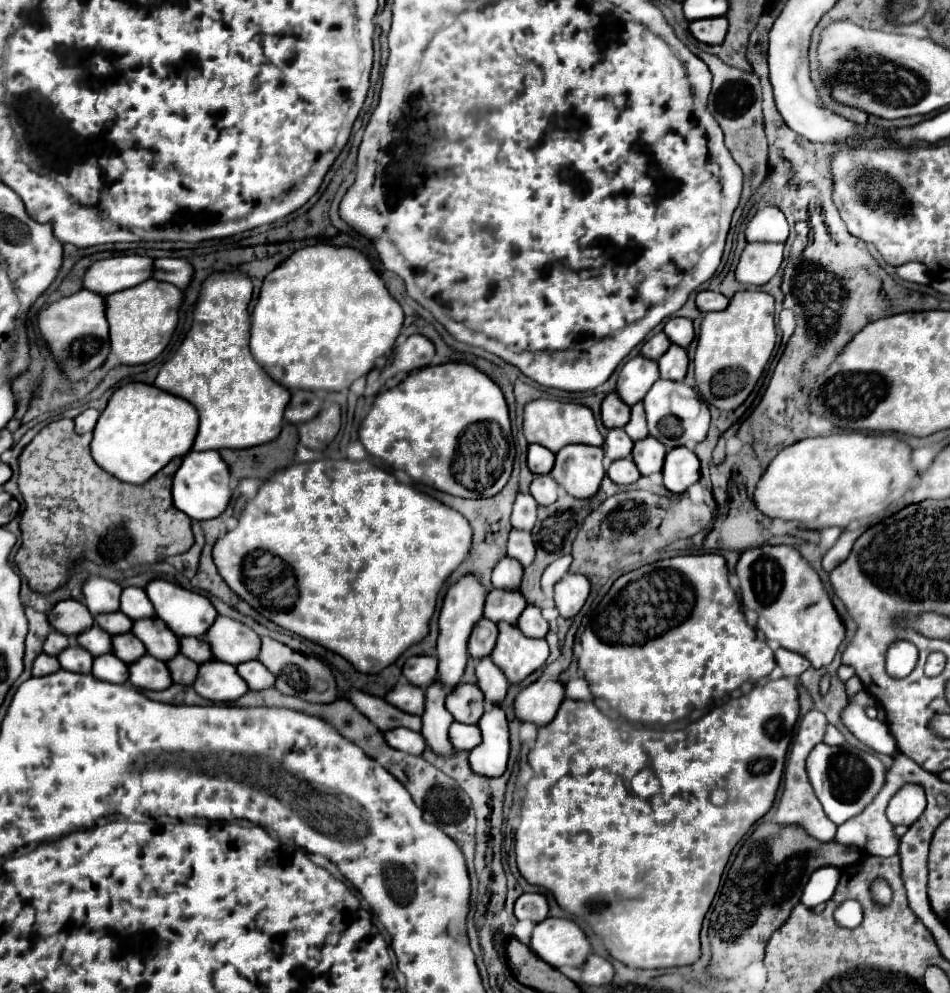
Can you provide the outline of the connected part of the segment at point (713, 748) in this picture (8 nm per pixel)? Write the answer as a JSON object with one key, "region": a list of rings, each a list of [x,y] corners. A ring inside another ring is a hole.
{"region":[[[773,680],[773,682],[757,684],[749,694],[715,706],[697,722],[675,732],[649,730],[649,728],[637,730],[625,722],[611,720],[593,702],[563,700],[553,722],[539,728],[537,744],[531,750],[533,760],[531,760],[531,752],[527,756],[535,776],[525,786],[525,798],[521,804],[521,824],[515,832],[515,854],[517,854],[517,868],[521,876],[529,884],[547,888],[555,896],[561,910],[573,916],[585,918],[591,924],[593,932],[603,940],[609,956],[623,962],[625,966],[673,968],[673,966],[687,966],[697,962],[701,956],[701,942],[699,942],[701,922],[705,912],[711,906],[711,900],[715,898],[715,892],[721,882],[721,872],[725,870],[735,844],[749,832],[749,828],[759,818],[763,818],[769,812],[769,808],[775,802],[775,794],[781,784],[785,756],[791,744],[797,716],[799,716],[797,680]]]}

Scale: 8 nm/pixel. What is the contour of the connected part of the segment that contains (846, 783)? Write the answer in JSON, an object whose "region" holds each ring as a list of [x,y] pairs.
{"region":[[[819,744],[813,748],[813,752],[807,758],[807,772],[815,788],[815,794],[823,804],[823,810],[829,816],[829,820],[833,820],[835,824],[843,824],[853,816],[861,814],[865,806],[873,802],[873,798],[885,784],[887,768],[871,752],[865,752],[853,746],[841,748],[841,746]]]}

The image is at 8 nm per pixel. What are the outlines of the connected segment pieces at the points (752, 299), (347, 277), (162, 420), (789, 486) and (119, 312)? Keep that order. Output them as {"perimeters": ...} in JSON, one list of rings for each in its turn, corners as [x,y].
{"perimeters":[[[[743,290],[731,298],[729,308],[705,314],[693,362],[697,390],[707,404],[719,410],[733,410],[751,394],[776,345],[773,312],[773,296],[759,290]]],[[[315,244],[315,246],[305,246],[297,252],[293,252],[285,262],[281,262],[273,272],[269,272],[263,280],[259,300],[253,308],[251,314],[251,352],[255,360],[265,368],[265,372],[279,382],[285,388],[303,388],[303,390],[347,390],[359,376],[365,376],[373,366],[379,356],[389,352],[401,332],[403,326],[403,310],[397,300],[391,298],[385,282],[379,278],[379,274],[373,270],[371,262],[367,260],[365,254],[361,254],[355,248],[349,246],[331,246],[331,244]]],[[[129,382],[113,392],[93,430],[93,460],[121,482],[143,484],[175,456],[185,456],[197,436],[199,418],[187,400],[151,384]]],[[[837,432],[823,438],[807,438],[783,448],[767,466],[757,482],[753,502],[757,510],[769,518],[799,522],[807,530],[825,526],[847,528],[853,520],[863,520],[883,512],[893,500],[909,488],[917,478],[911,464],[911,448],[893,434],[867,434],[867,432]]],[[[153,278],[105,298],[105,316],[111,326],[111,352],[121,364],[147,364],[165,350],[179,320],[181,298],[183,294],[177,286]]]]}

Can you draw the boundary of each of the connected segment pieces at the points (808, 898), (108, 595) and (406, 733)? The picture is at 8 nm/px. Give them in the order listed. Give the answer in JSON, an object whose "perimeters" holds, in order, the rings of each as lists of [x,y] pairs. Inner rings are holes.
{"perimeters":[[[[819,868],[813,872],[811,880],[807,882],[805,890],[803,890],[803,898],[801,902],[807,906],[807,908],[815,908],[817,904],[823,904],[827,902],[835,888],[837,888],[837,882],[839,882],[839,870],[837,868]]],[[[89,576],[83,584],[83,596],[85,596],[85,606],[93,616],[97,614],[107,614],[107,612],[117,612],[119,610],[119,596],[121,596],[121,586],[109,578],[103,576]]],[[[395,728],[395,730],[383,732],[383,736],[391,748],[407,752],[407,754],[421,756],[421,752],[425,750],[425,740],[419,732],[411,732],[407,728]]]]}

